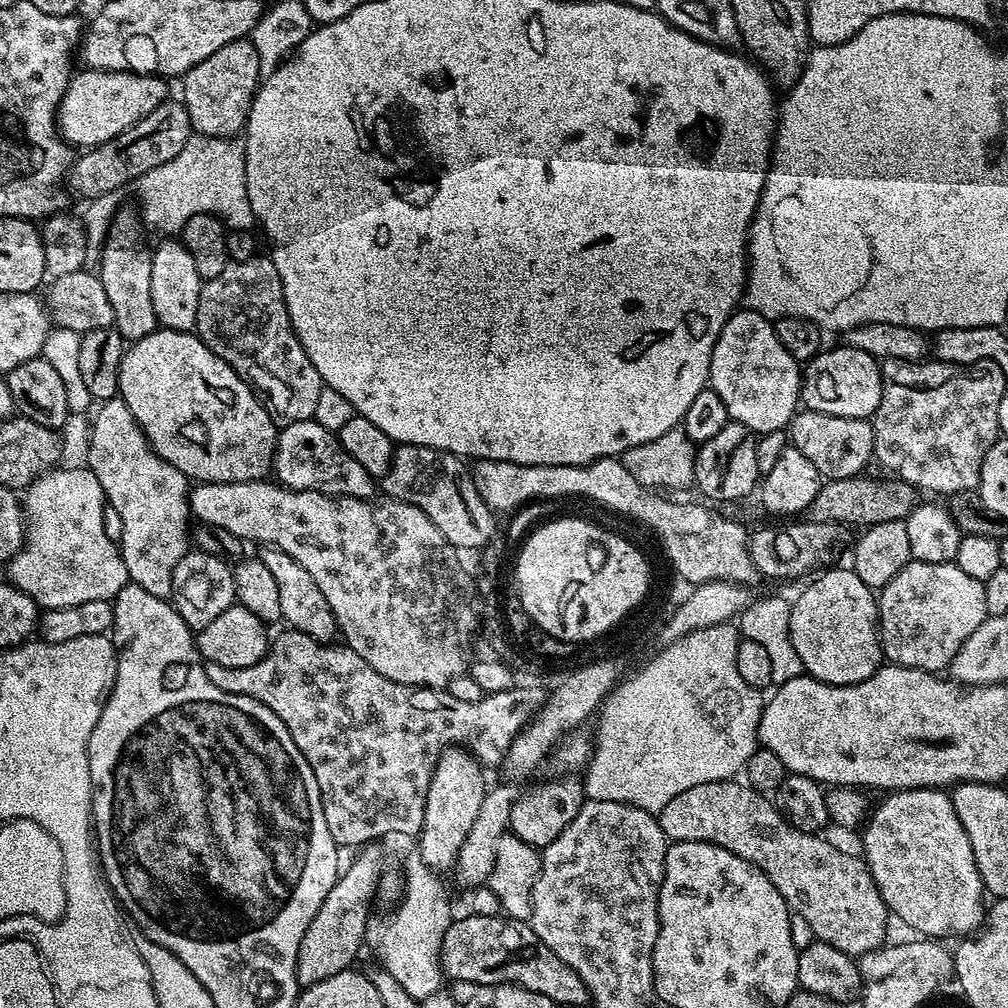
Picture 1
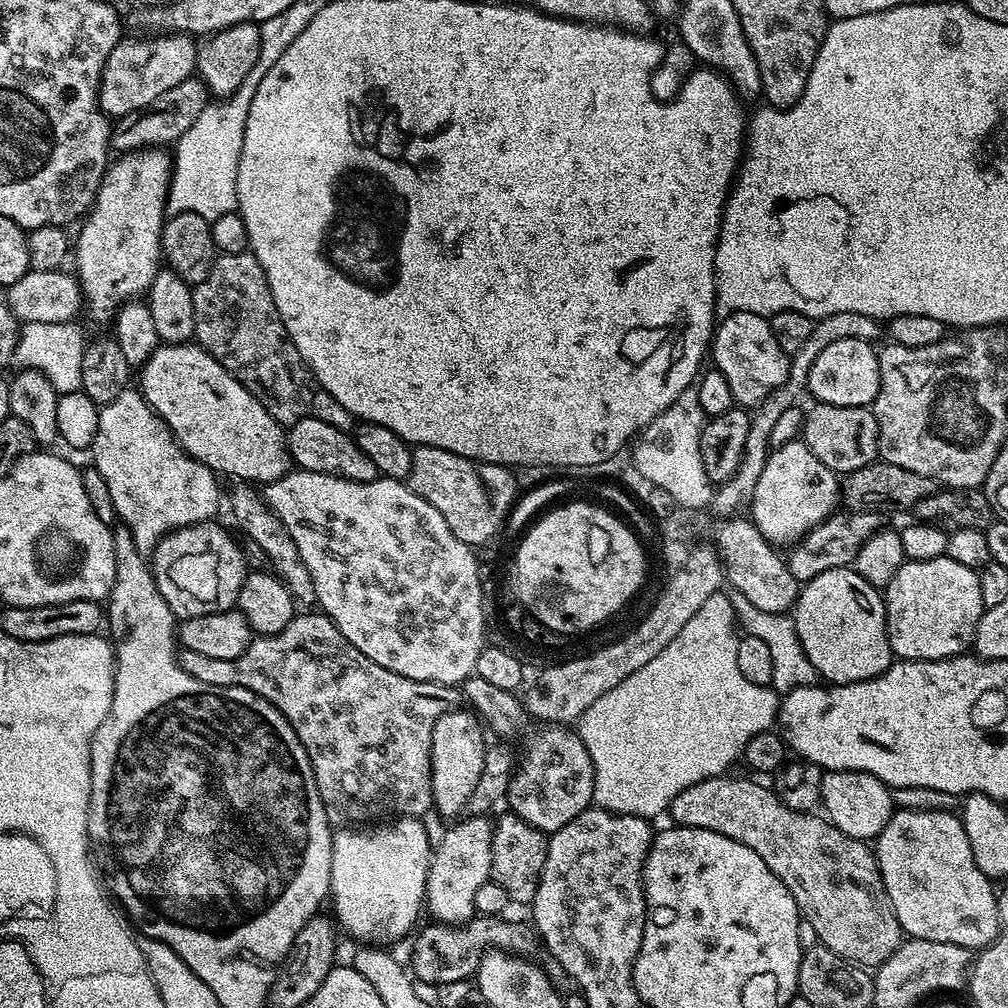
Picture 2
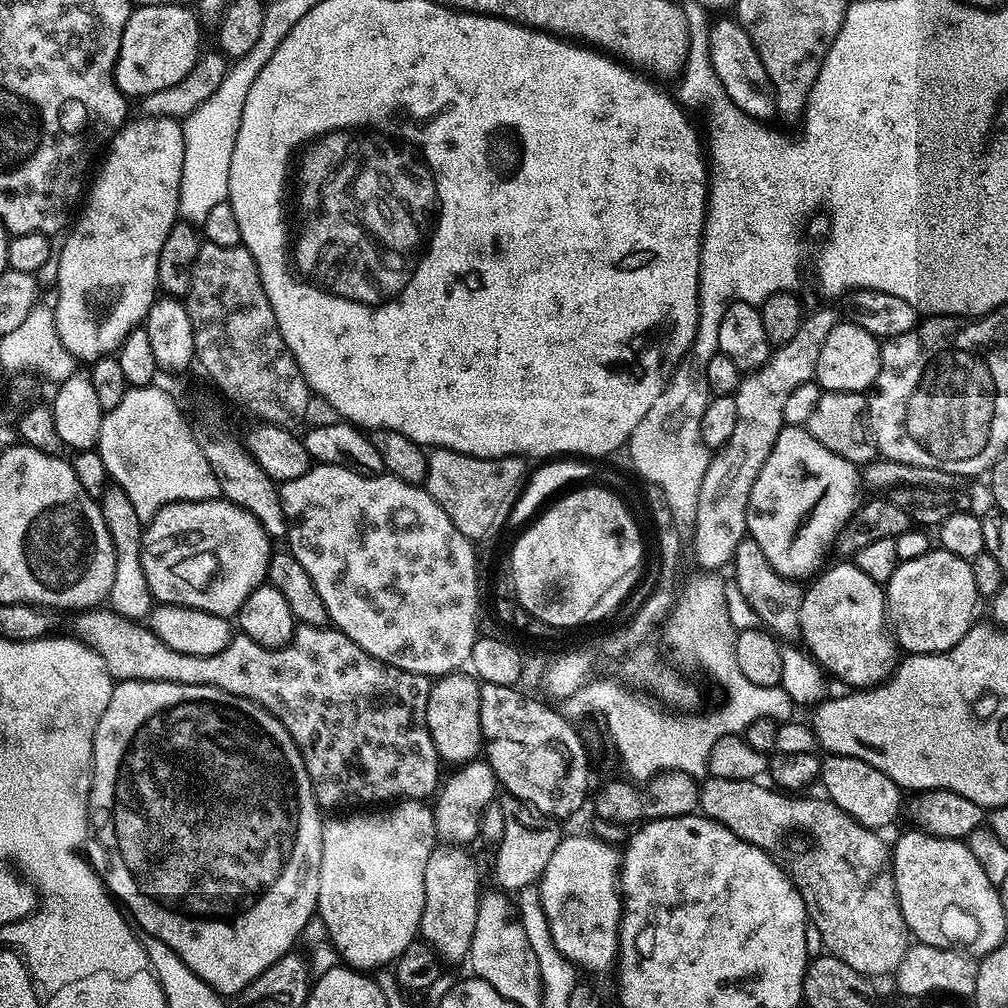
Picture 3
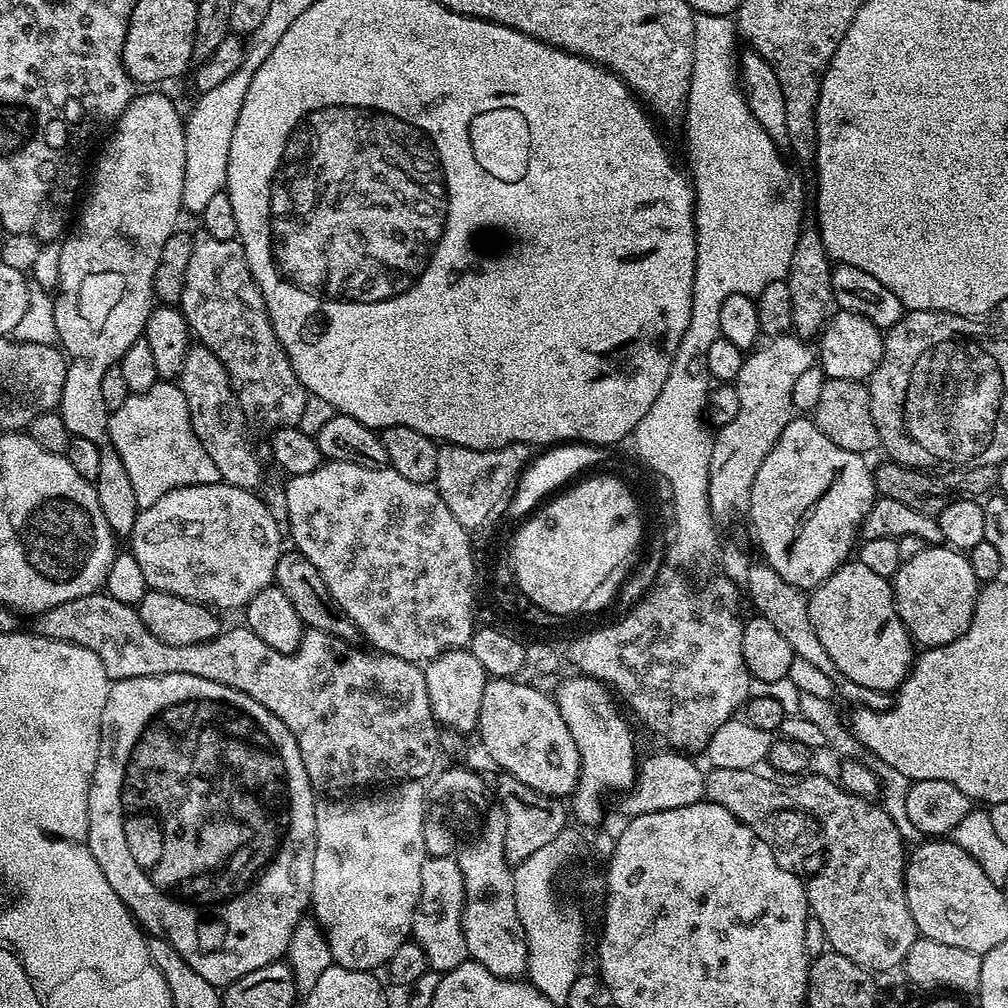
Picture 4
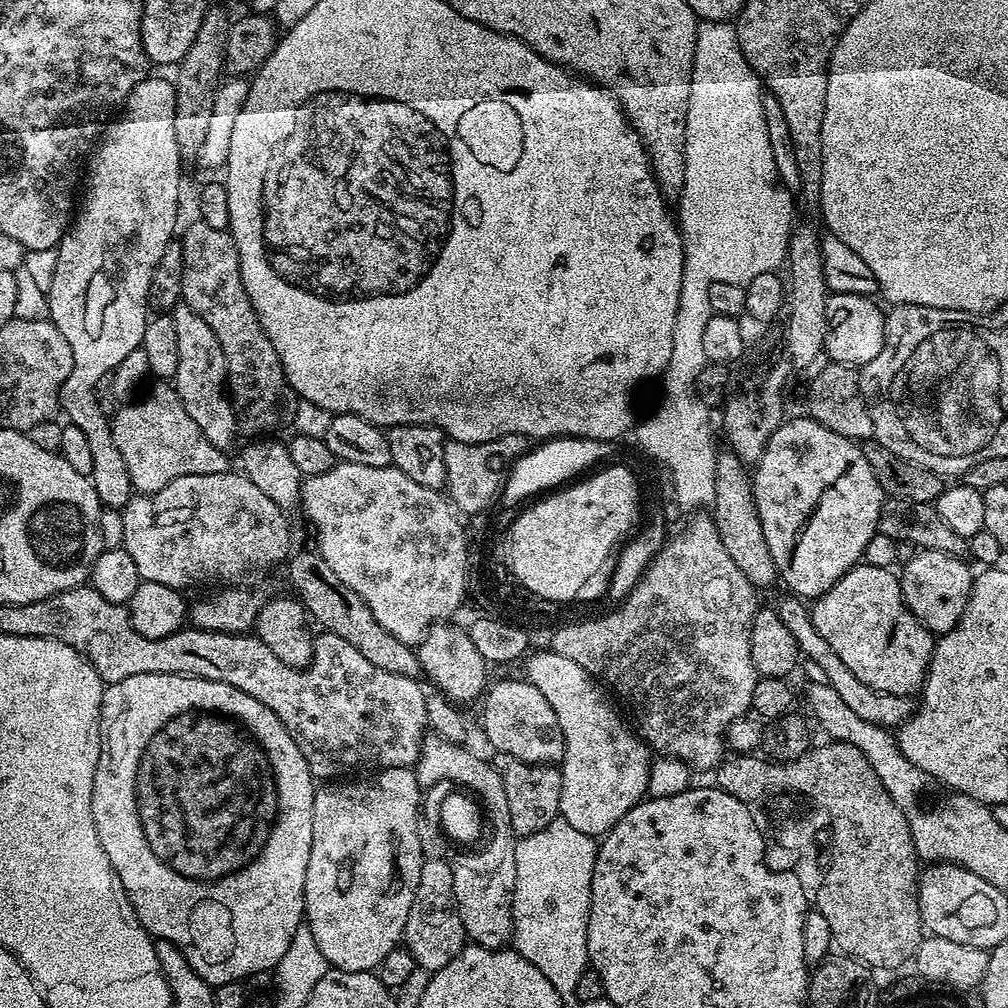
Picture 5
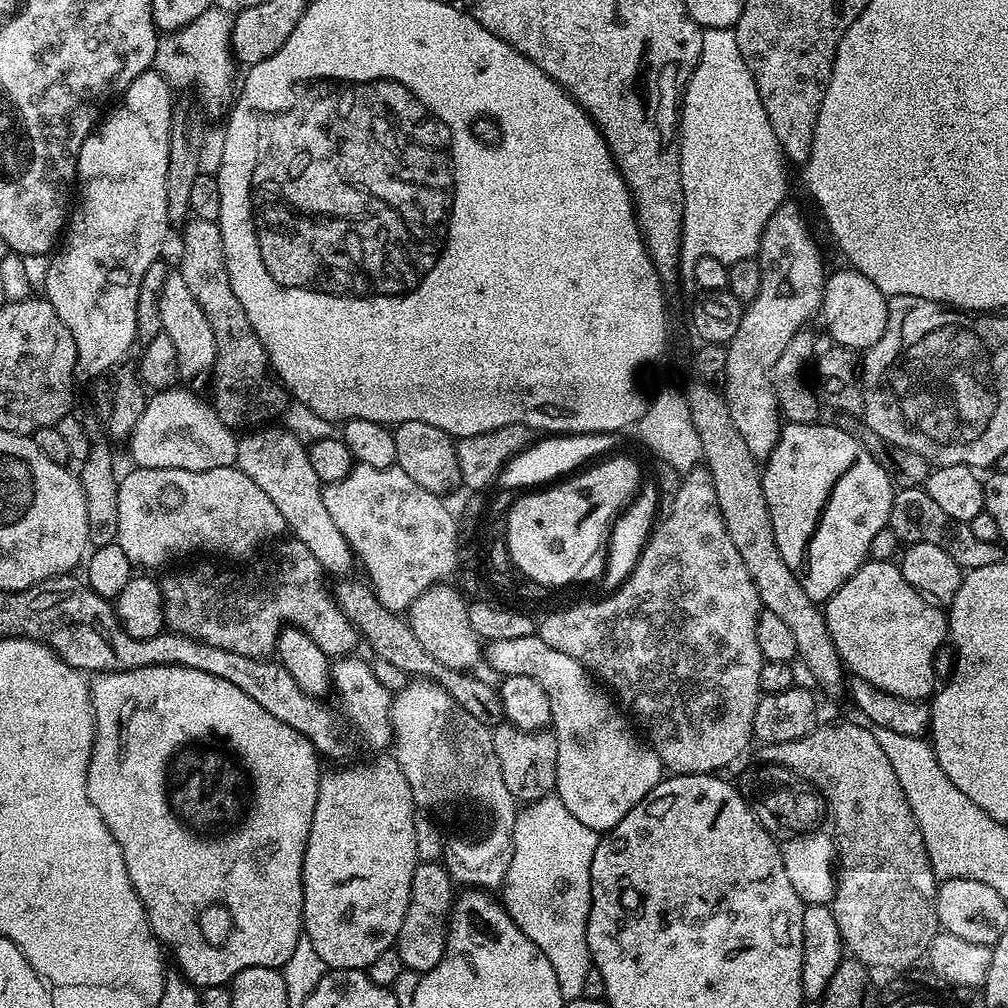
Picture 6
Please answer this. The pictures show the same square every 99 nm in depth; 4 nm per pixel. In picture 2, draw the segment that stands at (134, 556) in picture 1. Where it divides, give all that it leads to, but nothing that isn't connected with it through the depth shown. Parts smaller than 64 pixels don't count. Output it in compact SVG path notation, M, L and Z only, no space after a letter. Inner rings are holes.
M129 386L114 398L114 402L100 408L98 434L91 448L98 448L94 457L96 468L104 479L104 488L108 491L108 500L114 511L120 515L119 523L130 530L134 546L143 554L155 552L160 539L169 536L179 528L189 528L191 524L202 524L213 519L220 508L220 484L217 473L188 456L180 449L180 443L172 437L171 430L144 400L144 396L135 387Z

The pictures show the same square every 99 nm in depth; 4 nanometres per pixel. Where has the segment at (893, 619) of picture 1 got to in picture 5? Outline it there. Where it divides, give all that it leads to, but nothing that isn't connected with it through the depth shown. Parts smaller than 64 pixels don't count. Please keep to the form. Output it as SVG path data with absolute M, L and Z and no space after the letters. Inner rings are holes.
M917 550L914 558L902 566L898 579L904 604L933 634L954 630L958 618L962 618L962 610L966 610L974 572L964 563L961 557L938 550Z

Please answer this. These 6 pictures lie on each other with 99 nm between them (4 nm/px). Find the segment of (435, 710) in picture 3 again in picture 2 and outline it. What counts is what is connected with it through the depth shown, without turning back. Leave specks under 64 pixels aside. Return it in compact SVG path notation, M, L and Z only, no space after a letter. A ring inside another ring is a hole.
M464 711L444 712L434 724L432 735L432 803L437 813L451 818L459 817L467 809L488 753L481 721L471 711Z

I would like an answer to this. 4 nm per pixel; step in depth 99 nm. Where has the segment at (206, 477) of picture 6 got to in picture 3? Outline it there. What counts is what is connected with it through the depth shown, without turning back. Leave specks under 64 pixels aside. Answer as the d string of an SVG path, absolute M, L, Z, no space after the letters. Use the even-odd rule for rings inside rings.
M223 498L168 504L158 510L153 520L147 521L142 538L142 570L146 570L153 601L232 618L252 591L269 579L268 566L274 548L268 543L270 537L260 523L250 513Z

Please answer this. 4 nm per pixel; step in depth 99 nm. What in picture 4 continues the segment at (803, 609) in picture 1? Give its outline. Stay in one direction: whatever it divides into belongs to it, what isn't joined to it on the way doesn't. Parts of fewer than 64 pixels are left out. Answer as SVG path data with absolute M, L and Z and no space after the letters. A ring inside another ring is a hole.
M845 562L823 584L811 589L808 609L818 642L826 646L826 654L846 678L879 692L899 689L912 670L914 641L896 609L889 577L874 574L858 562Z

